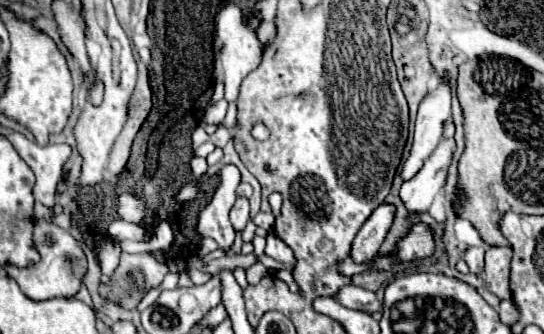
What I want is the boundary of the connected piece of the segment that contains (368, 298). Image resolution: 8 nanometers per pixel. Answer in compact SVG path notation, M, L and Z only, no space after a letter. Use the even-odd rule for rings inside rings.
M348 285L348 287L342 287L336 295L336 301L340 301L344 307L348 309L356 309L356 311L364 311L364 313L376 313L380 311L380 301L376 297L376 293L372 291L366 291L362 287L356 287L356 285Z

